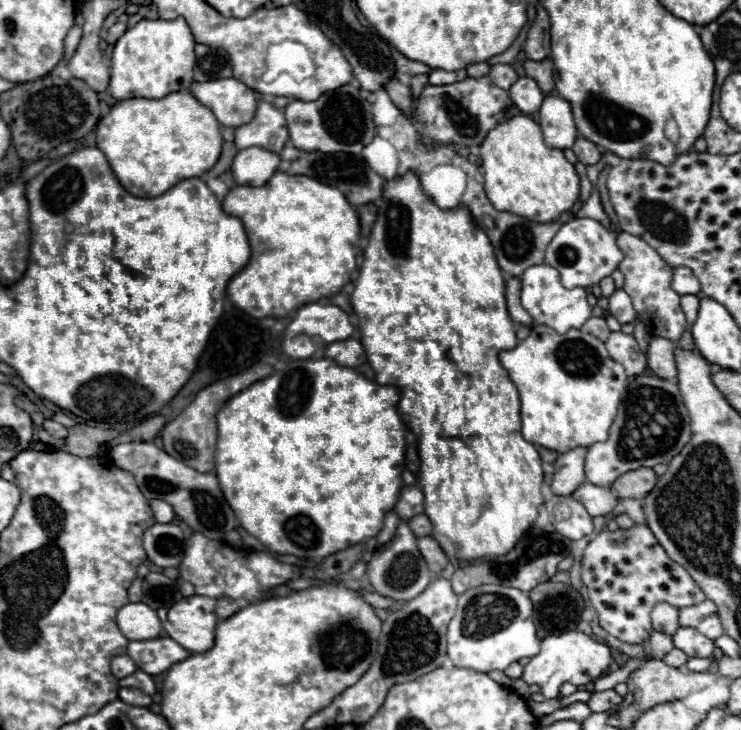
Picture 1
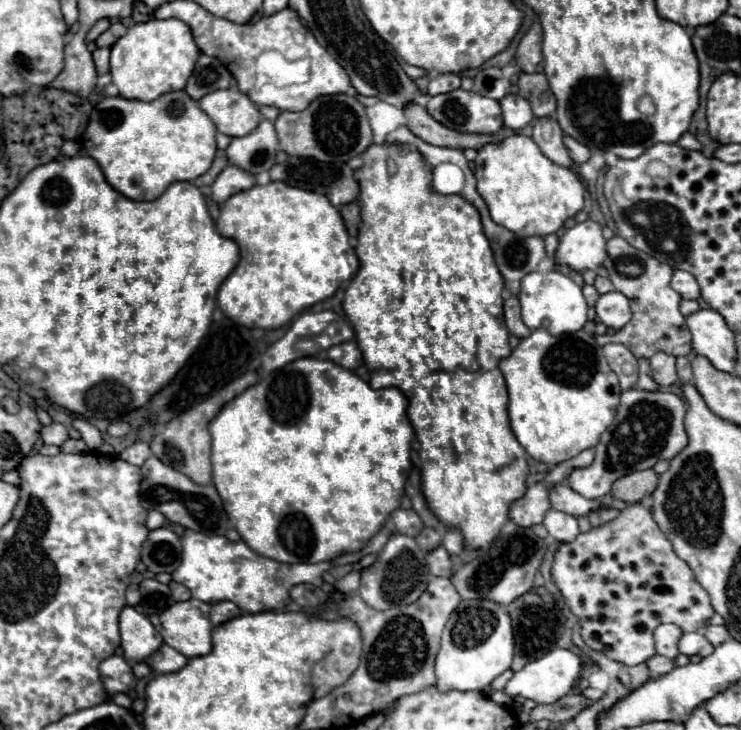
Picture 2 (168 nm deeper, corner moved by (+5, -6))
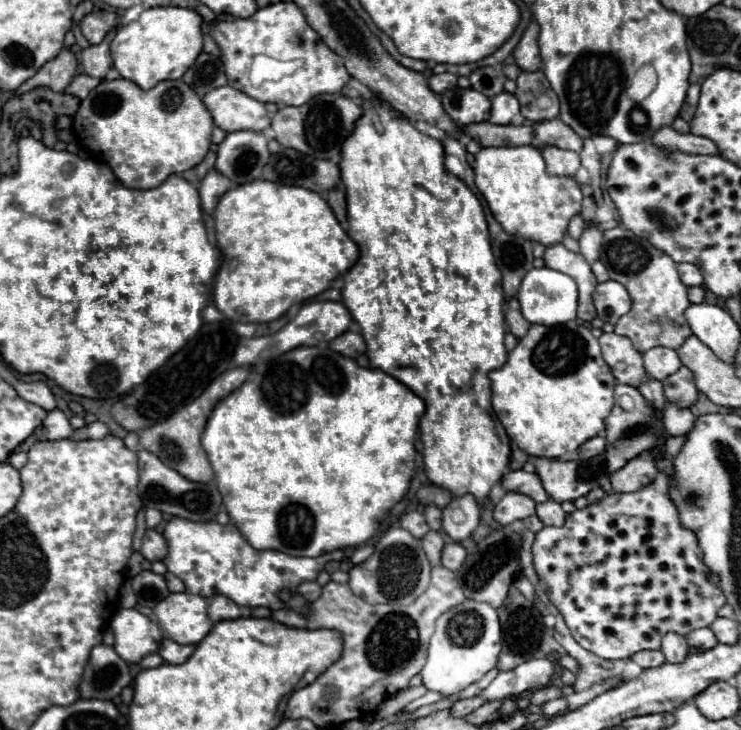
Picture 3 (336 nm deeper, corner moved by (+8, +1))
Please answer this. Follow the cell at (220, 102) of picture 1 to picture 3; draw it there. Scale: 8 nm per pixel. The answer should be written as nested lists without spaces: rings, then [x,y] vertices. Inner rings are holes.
[[[231,85],[209,91],[203,97],[203,103],[209,109],[215,125],[227,133],[241,129],[265,131],[271,125],[265,105]]]

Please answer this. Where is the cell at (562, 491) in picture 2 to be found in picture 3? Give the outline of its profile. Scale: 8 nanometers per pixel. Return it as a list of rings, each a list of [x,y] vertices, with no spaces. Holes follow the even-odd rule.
[[[509,471],[505,477],[503,477],[503,487],[507,491],[517,491],[517,493],[523,493],[523,495],[529,495],[533,497],[537,503],[543,503],[547,499],[551,499],[545,491],[545,487],[541,485],[541,479],[537,473],[527,473],[527,471]]]

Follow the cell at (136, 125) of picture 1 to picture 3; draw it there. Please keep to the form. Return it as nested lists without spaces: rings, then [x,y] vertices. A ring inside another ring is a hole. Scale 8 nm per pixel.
[[[127,79],[101,81],[73,117],[73,131],[79,143],[89,151],[103,157],[115,177],[129,189],[153,189],[161,185],[169,175],[193,169],[203,161],[211,145],[213,117],[209,115],[203,101],[183,81],[161,81],[149,91],[143,91]]]

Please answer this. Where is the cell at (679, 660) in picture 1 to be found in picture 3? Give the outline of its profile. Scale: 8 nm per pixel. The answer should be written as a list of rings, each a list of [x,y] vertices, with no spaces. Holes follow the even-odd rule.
[[[639,651],[631,657],[639,667],[649,669],[649,667],[659,667],[665,663],[665,655],[661,655],[661,651]]]

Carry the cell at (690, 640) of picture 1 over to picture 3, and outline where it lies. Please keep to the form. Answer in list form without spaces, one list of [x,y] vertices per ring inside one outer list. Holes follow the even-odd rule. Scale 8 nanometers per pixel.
[[[695,629],[695,631],[691,631],[687,637],[687,643],[691,645],[691,647],[695,647],[695,649],[711,649],[711,647],[715,647],[717,645],[717,639],[715,639],[715,635],[713,635],[713,631],[711,629]]]

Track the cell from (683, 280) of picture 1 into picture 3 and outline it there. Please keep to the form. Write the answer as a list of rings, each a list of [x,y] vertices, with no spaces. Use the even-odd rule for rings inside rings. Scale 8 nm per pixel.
[[[679,263],[677,271],[679,271],[679,277],[681,277],[683,285],[687,285],[687,287],[701,287],[703,285],[703,275],[701,275],[697,265],[693,265],[693,263]]]

